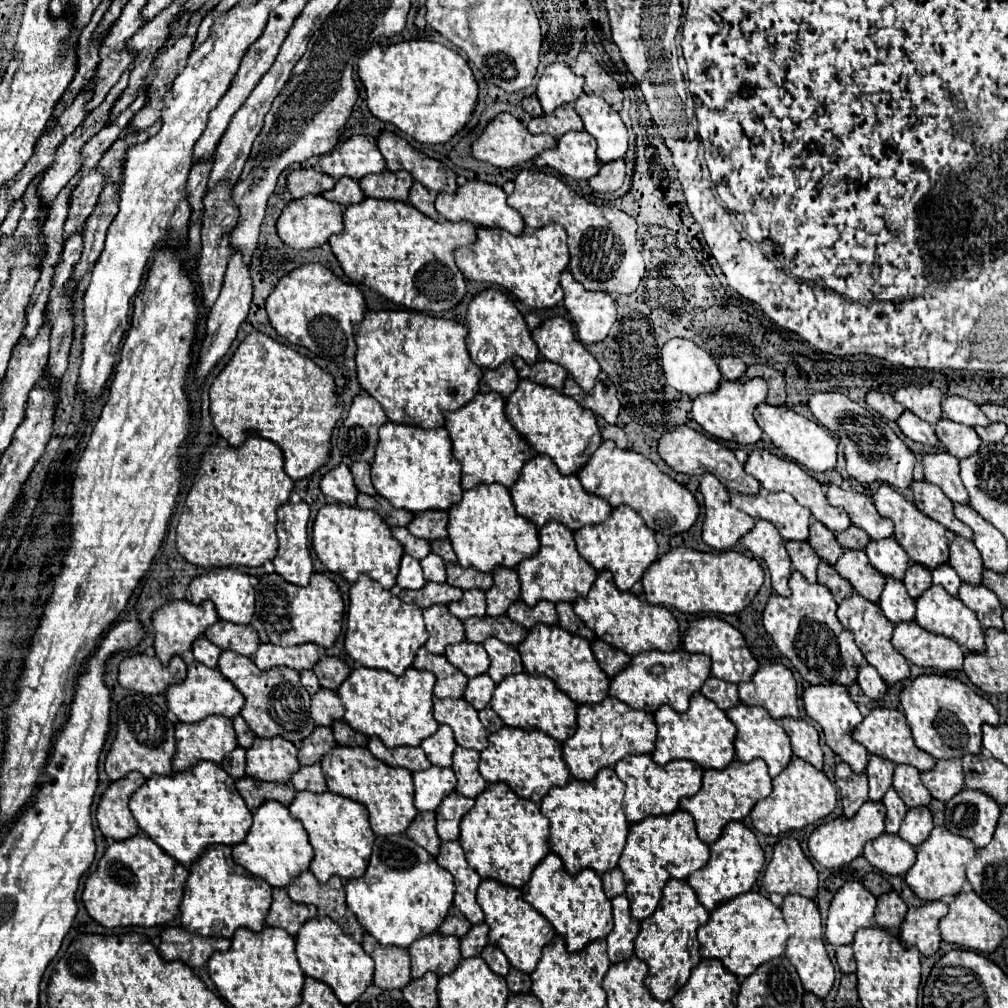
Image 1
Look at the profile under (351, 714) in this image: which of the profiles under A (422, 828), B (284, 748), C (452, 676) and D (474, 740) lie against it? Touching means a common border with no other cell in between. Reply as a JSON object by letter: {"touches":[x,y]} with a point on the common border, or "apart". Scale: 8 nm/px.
{"A":"apart","B":"apart","C":{"touches":[432,673]},"D":{"touches":[433,713]}}

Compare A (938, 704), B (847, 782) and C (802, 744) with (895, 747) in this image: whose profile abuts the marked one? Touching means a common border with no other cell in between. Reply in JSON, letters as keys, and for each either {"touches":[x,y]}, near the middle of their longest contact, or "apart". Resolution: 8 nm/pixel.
{"A":{"touches":[913,737]},"B":"apart","C":"apart"}

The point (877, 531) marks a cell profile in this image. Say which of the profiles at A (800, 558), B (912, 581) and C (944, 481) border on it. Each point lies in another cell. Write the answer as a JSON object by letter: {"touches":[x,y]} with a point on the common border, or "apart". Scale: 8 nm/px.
{"A":"apart","B":"apart","C":"apart"}

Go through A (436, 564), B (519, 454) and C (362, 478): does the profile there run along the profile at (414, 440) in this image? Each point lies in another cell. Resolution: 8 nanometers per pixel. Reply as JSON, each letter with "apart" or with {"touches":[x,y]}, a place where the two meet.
{"A":"apart","B":{"touches":[455,457]},"C":{"touches":[371,480]}}

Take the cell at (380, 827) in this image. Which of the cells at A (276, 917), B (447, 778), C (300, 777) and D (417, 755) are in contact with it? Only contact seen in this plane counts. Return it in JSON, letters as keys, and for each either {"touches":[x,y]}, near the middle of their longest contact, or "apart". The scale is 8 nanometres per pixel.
{"A":"apart","B":{"touches":[413,794]},"C":{"touches":[324,776]},"D":{"touches":[387,763]}}

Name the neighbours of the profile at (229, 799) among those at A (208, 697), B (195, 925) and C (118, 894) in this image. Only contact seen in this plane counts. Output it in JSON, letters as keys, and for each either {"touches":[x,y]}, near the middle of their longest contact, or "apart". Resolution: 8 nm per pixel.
{"A":"apart","B":{"touches":[207,850]},"C":{"touches":[164,851]}}

